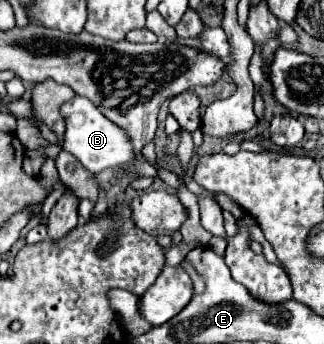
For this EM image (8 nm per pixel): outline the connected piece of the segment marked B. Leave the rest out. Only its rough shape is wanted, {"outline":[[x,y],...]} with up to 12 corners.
{"outline":[[83,96],[61,104],[63,150],[87,172],[133,158],[127,134]]}

